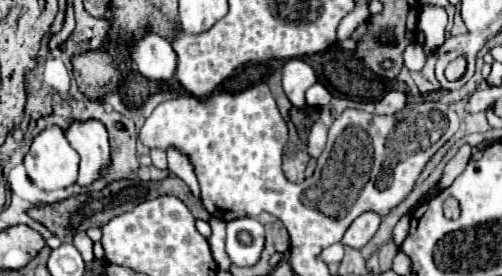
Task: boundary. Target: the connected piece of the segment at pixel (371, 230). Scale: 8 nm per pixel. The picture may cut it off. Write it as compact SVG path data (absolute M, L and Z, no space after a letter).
M364 213L350 225L350 229L344 233L342 243L352 247L352 249L362 249L378 231L380 227L380 217L374 217L374 213Z

